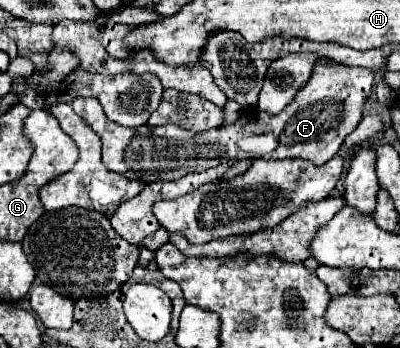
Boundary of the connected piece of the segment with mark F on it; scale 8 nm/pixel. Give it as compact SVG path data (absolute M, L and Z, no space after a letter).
M327 60L327 64L319 64L315 68L311 80L295 94L295 100L283 112L271 116L267 112L247 110L237 122L207 132L189 132L175 124L159 128L125 128L109 122L95 98L77 98L71 106L75 114L101 136L103 164L109 170L127 178L157 182L177 180L189 172L203 172L223 164L223 160L301 158L313 164L325 164L331 156L337 156L343 140L359 126L371 88L373 72L369 68L331 64Z

